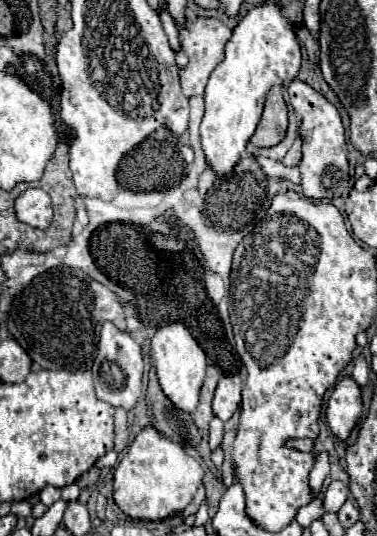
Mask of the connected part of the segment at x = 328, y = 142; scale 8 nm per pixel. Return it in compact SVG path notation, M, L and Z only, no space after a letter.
M294 79L288 85L288 95L290 95L290 105L300 115L298 135L302 137L300 173L302 173L304 195L310 199L332 199L344 195L348 191L350 173L348 173L348 157L346 157L348 155L346 135L338 109L300 79Z

